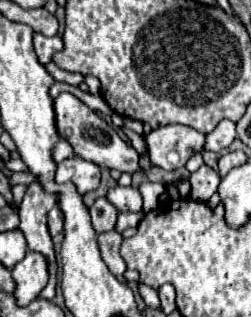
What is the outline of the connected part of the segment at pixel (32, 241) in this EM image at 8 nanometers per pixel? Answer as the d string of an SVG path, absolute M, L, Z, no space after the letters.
M32 182L22 198L20 204L20 230L26 236L28 248L36 250L40 254L46 256L48 264L50 264L50 280L48 286L40 292L42 298L52 300L56 296L56 258L54 258L54 248L52 248L52 238L48 234L48 226L46 226L46 212L52 208L52 196L48 196L48 192L40 192L40 184Z

